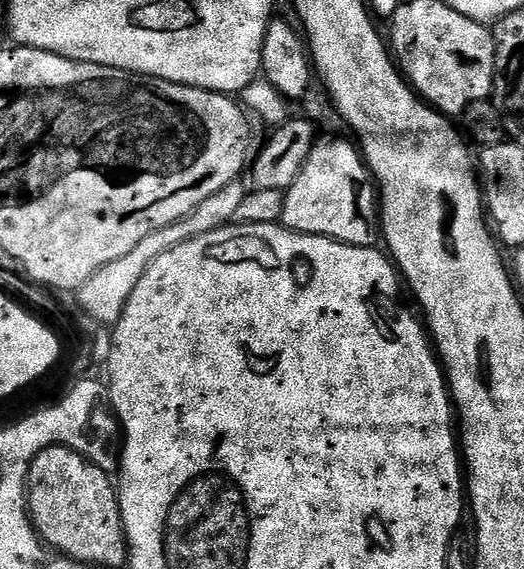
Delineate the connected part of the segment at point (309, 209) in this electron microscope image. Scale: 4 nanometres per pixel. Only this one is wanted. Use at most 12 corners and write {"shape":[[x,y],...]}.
{"shape":[[322,138],[281,223],[373,247],[379,199],[362,152]]}

